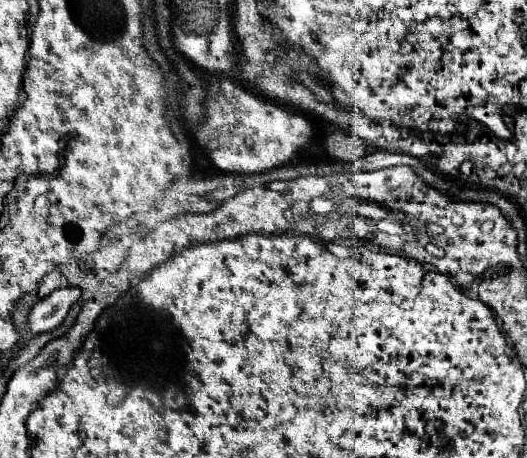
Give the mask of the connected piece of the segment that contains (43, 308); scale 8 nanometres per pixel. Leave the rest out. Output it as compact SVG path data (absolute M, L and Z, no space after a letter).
M76 286L54 290L50 296L40 300L32 308L32 312L28 316L28 330L32 334L40 334L40 332L50 332L56 326L60 326L68 314L70 306L80 298L80 294L82 294L82 290Z

